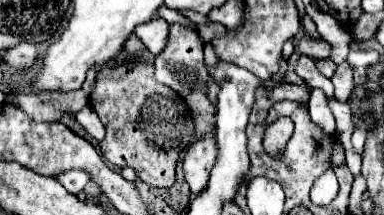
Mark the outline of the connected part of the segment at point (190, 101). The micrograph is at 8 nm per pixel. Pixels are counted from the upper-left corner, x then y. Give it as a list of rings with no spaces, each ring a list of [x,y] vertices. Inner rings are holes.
[[[171,25],[169,41],[161,55],[155,59],[155,79],[169,89],[173,89],[189,107],[193,123],[195,123],[195,137],[203,139],[215,133],[215,105],[207,97],[207,67],[203,63],[203,41],[199,33],[191,27]]]

